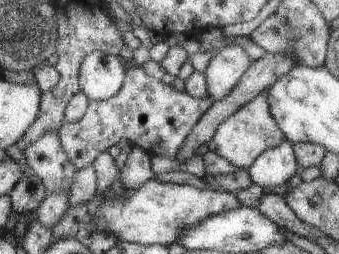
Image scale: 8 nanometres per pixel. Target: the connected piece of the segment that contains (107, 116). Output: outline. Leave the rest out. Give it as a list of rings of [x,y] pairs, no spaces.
[[[129,65],[128,74],[126,74],[126,82],[122,86],[121,92],[118,92],[113,98],[94,100],[91,102],[86,115],[77,122],[65,122],[60,131],[62,145],[68,154],[70,161],[77,168],[87,168],[90,164],[108,148],[120,144],[122,138],[127,138],[133,145],[140,144],[144,150],[148,150],[153,156],[161,155],[175,158],[182,148],[182,144],[186,142],[186,138],[191,134],[196,124],[202,119],[202,116],[214,106],[213,99],[202,98],[197,99],[191,97],[186,91],[178,92],[174,86],[164,84],[156,78],[151,78],[145,74],[142,66]]]

